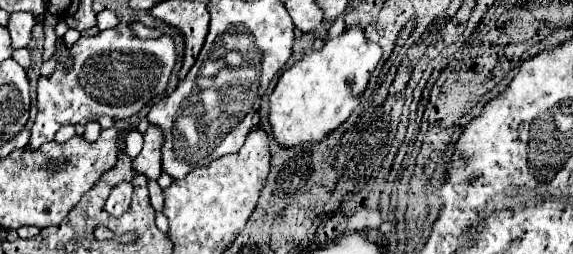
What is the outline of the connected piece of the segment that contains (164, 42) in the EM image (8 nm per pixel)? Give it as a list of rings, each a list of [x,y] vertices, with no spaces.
[[[120,23],[114,29],[100,31],[98,35],[80,37],[70,47],[70,55],[70,69],[60,67],[58,63],[50,77],[38,79],[38,115],[32,125],[30,149],[38,149],[42,143],[52,141],[64,123],[86,123],[96,119],[102,129],[106,129],[116,121],[138,113],[150,99],[164,93],[176,61],[174,43],[168,35],[142,41],[130,33],[128,23]]]

